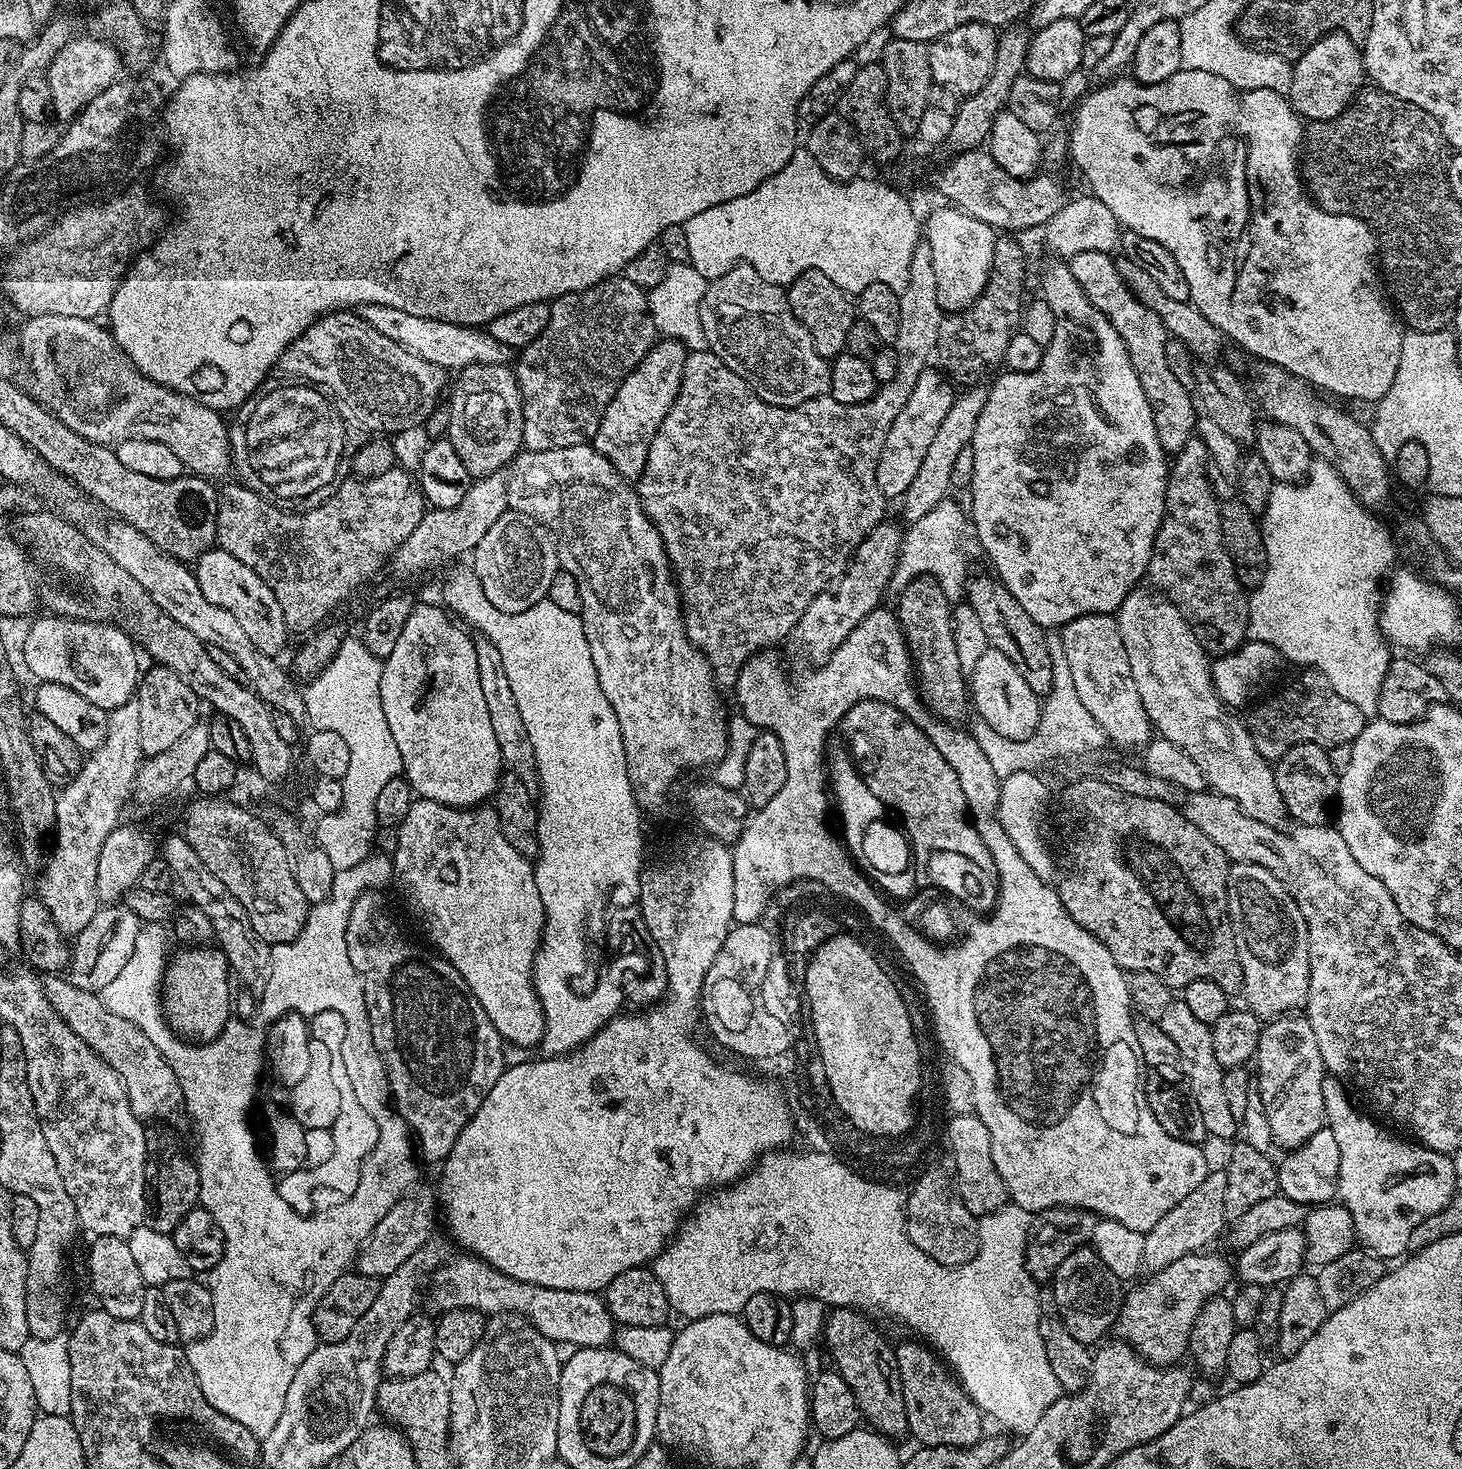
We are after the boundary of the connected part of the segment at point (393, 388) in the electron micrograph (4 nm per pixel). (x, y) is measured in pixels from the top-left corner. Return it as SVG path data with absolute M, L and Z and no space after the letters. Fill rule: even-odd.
M348 310L330 312L315 320L280 355L278 368L289 372L292 375L289 377L299 378L323 390L344 423L368 432L364 434L395 434L425 425L431 412L441 403L446 376L445 369L434 366L434 362L426 362L426 358L418 358L418 354L410 354L406 346L398 346L398 342L386 338L386 334L374 330L374 326Z

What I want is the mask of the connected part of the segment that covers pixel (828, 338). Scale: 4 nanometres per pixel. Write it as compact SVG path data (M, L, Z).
M811 268L794 278L791 284L787 285L788 301L794 318L810 334L814 342L814 350L822 354L822 358L832 361L846 349L846 334L850 331L853 320L857 319L858 312L854 307L854 300L847 292L843 292L830 277L818 270Z

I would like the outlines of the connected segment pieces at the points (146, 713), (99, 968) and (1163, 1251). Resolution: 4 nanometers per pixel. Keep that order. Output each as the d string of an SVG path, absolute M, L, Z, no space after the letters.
M152 666L152 669L145 671L140 677L138 691L134 697L138 702L140 711L140 736L142 738L142 750L145 757L154 754L162 754L162 750L174 746L178 738L182 738L190 730L190 726L198 723L196 716L202 709L202 701L199 696L174 674L174 670Z
M104 906L90 918L86 930L82 930L71 941L71 960L66 969L66 976L75 987L99 994L104 986L109 985L122 966L134 953L134 940L138 927L135 914L123 906Z
M1212 1170L1206 1179L1198 1182L1198 1187L1170 1214L1165 1214L1149 1232L1144 1233L1142 1246L1142 1262L1149 1273L1162 1270L1170 1266L1170 1262L1178 1262L1178 1258L1186 1258L1194 1252L1205 1251L1216 1239L1221 1239L1226 1228L1224 1207L1226 1206L1226 1171Z

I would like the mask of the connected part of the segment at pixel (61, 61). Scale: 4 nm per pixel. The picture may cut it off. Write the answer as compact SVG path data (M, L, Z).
M94 34L87 35L77 35L70 42L66 42L66 46L58 50L57 57L48 67L46 82L50 86L52 112L57 116L57 121L75 120L87 104L94 102L94 98L98 98L98 94L102 94L110 85L115 84L121 75L122 61L114 45Z

